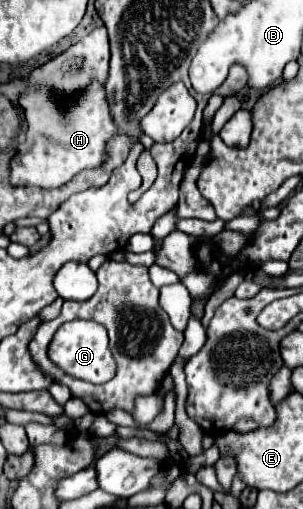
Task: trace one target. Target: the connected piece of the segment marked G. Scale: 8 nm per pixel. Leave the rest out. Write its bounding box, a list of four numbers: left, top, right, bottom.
[50,320,116,384]

